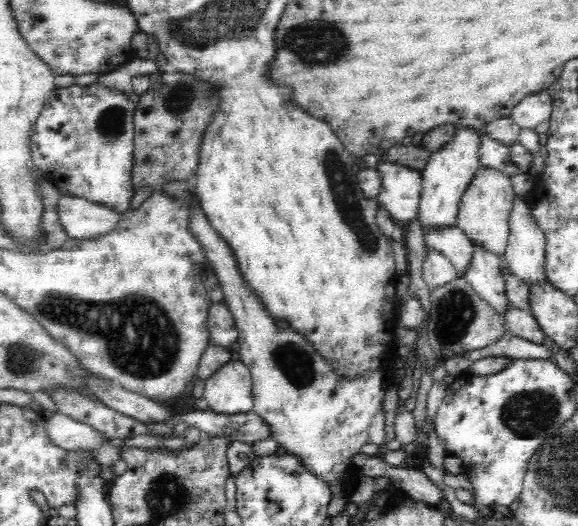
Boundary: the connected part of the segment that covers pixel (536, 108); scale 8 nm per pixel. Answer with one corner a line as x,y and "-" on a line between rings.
548,90
538,93
538,95
530,95
526,99
522,99
514,110
512,110
511,118
520,129
536,129
542,121
546,121
553,110
553,100

